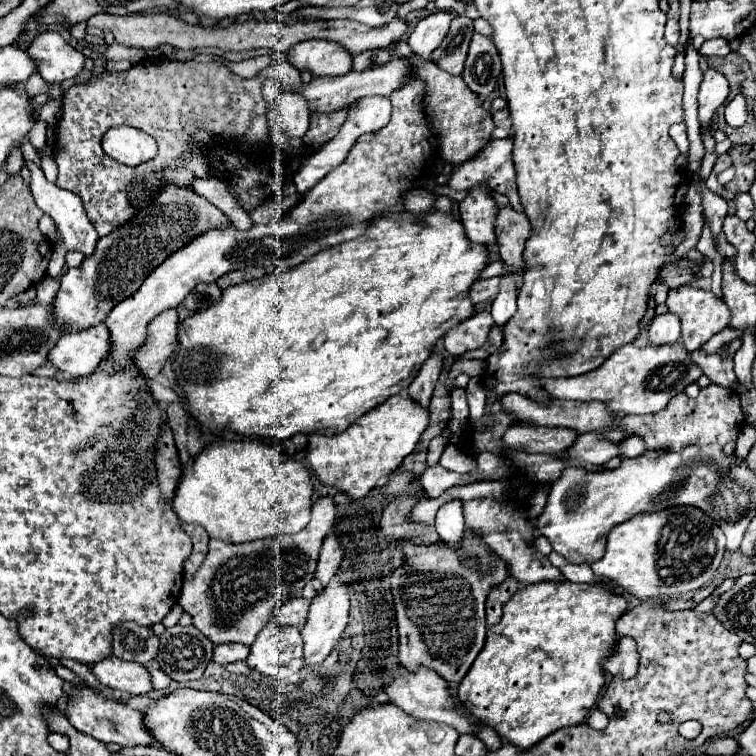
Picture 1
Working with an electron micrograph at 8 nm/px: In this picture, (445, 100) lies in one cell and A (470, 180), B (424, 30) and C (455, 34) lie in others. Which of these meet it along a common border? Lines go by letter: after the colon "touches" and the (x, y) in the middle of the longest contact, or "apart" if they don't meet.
A: touches (474, 154)
B: touches (416, 54)
C: touches (445, 71)

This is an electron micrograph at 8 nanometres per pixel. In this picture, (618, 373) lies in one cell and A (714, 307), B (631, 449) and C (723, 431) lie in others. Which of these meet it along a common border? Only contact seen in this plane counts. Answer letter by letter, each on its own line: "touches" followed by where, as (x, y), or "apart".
A: touches (684, 346)
B: apart
C: touches (651, 412)

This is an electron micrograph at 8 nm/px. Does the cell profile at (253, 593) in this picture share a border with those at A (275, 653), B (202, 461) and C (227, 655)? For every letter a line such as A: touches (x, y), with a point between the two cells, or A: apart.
A: touches (261, 629)
B: touches (266, 537)
C: touches (233, 641)

